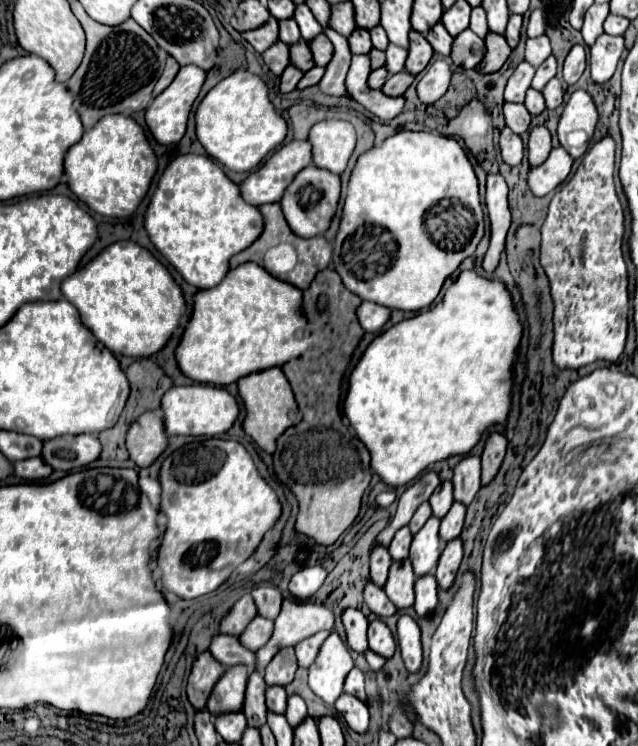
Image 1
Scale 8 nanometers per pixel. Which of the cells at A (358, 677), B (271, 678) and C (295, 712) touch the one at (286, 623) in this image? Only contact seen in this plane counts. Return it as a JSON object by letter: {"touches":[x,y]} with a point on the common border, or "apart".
{"A":"apart","B":{"touches":[275,655]},"C":"apart"}

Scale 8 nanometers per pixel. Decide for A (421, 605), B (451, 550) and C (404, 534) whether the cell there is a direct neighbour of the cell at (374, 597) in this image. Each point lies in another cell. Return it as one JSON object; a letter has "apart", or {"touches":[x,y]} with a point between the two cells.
{"A":"apart","B":"apart","C":"apart"}

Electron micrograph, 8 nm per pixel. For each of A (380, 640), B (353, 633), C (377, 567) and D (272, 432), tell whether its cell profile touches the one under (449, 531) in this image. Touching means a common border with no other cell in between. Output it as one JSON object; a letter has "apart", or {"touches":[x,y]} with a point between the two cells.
{"A":"apart","B":"apart","C":"apart","D":"apart"}

